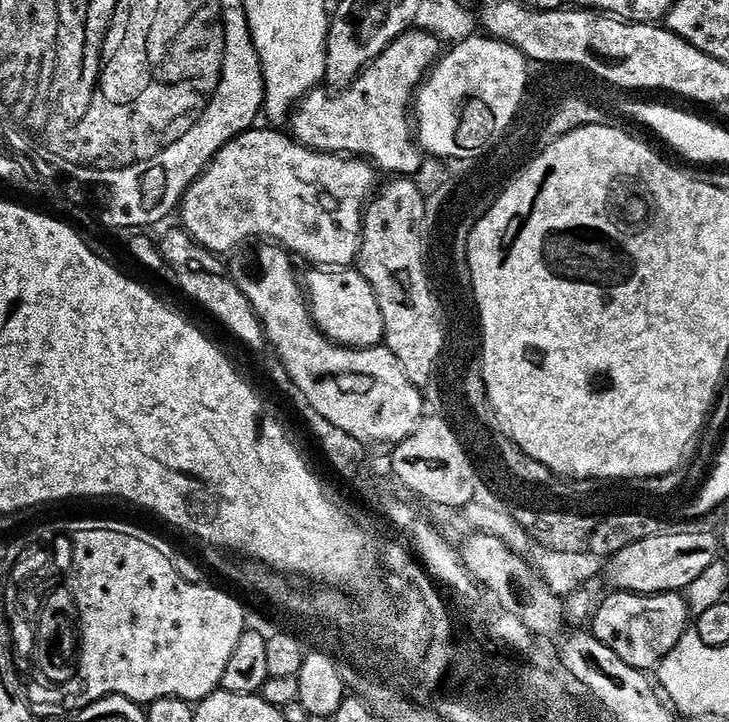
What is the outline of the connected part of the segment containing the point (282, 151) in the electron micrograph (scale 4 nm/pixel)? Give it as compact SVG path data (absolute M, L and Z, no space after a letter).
M253 126L240 136L236 136L229 142L226 147L219 152L209 163L207 168L200 173L199 178L189 186L188 192L185 193L184 199L180 201L178 209L179 223L183 230L188 232L203 248L215 254L223 254L231 248L239 249L247 236L260 236L256 238L267 238L269 241L275 242L279 247L287 250L289 253L295 254L297 257L305 256L312 263L312 266L323 266L328 270L344 270L349 266L355 265L356 256L360 252L360 225L364 215L365 207L370 199L370 194L375 193L378 188L376 184L376 176L378 172L369 161L363 158L345 158L340 154L331 152L315 152L312 148L304 148L301 144L297 144L291 135L280 133L280 130L273 130L271 127L260 128L261 126Z

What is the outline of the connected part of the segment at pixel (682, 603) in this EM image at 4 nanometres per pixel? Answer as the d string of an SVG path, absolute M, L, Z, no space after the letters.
M609 591L590 621L590 631L622 662L641 670L655 669L660 661L680 644L689 631L690 611L687 599L679 592L646 593Z

